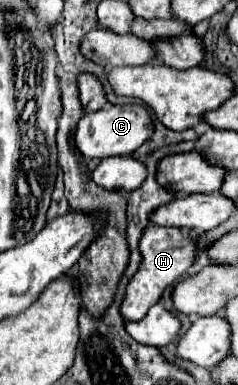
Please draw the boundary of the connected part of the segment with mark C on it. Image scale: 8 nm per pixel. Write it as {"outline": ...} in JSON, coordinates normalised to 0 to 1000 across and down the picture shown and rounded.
{"outline":[[[508,270],[450,275],[391,296],[357,296],[315,338],[315,379],[357,410],[458,410],[458,405],[525,405],[567,395],[601,369],[643,353],[643,306],[618,281],[584,270]]]}

